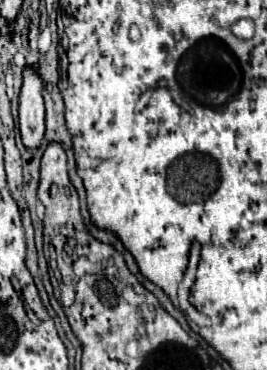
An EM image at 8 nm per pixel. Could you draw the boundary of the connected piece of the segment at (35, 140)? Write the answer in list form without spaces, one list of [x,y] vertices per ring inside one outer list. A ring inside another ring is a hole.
[[[24,70],[24,84],[20,90],[20,136],[22,144],[36,150],[44,140],[44,102],[42,80],[34,70]]]

